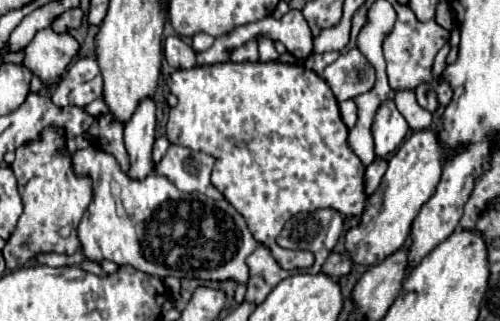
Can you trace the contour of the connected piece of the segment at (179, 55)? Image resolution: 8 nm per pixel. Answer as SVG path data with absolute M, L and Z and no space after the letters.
M169 36L165 40L165 60L173 68L193 68L195 52L179 36Z

